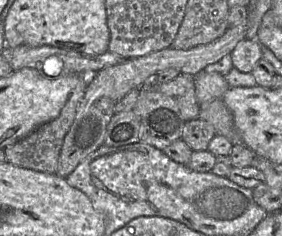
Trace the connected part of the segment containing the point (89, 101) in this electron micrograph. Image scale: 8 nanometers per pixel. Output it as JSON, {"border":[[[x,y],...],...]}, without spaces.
{"border":[[[247,26],[229,27],[221,37],[208,44],[188,50],[165,48],[145,56],[127,59],[95,73],[86,86],[75,119],[64,138],[55,174],[67,178],[86,157],[104,144],[107,126],[114,115],[115,105],[132,89],[149,83],[156,78],[158,72],[170,68],[178,70],[180,74],[195,76],[207,65],[216,63],[225,55],[231,54],[237,44],[246,39],[246,35]]]}

